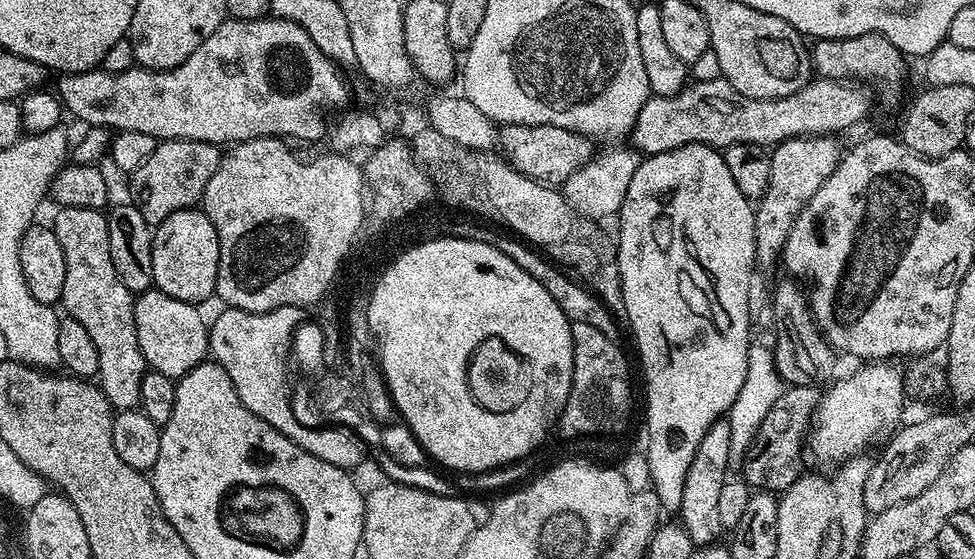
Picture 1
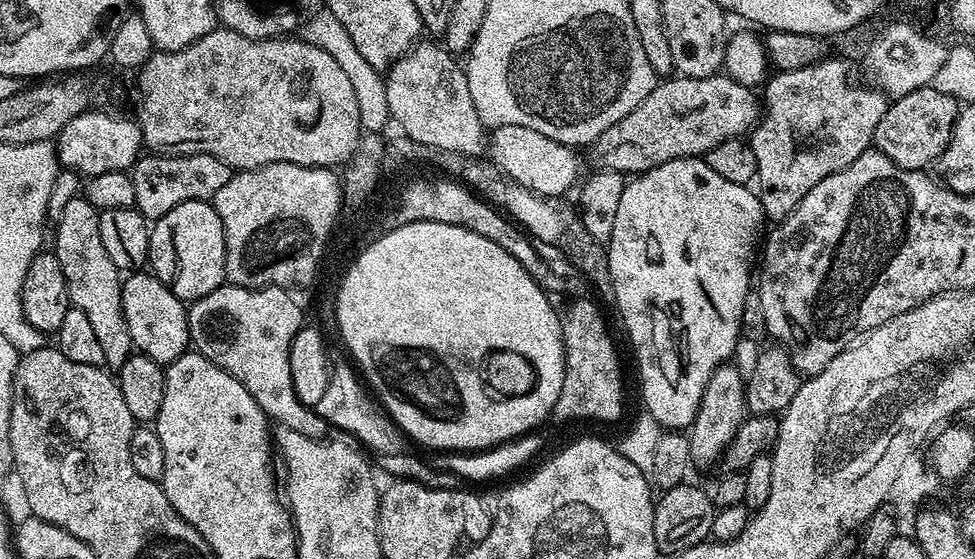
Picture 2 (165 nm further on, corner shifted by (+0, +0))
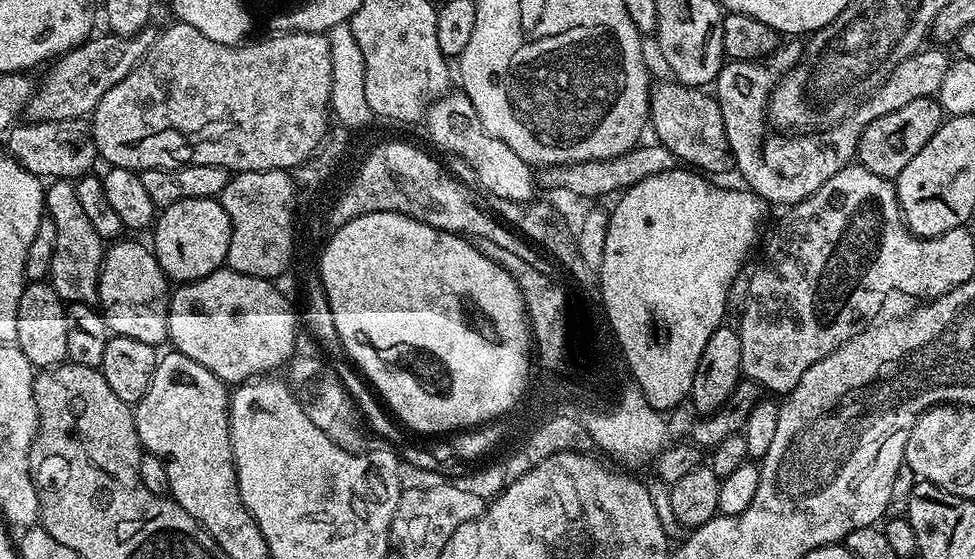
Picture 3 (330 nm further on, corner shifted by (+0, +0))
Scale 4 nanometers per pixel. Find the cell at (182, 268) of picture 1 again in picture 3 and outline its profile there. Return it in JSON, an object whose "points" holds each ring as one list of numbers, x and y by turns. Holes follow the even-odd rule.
{"points":[[190,198,163,209,154,224,154,255,172,282,200,280,225,267,230,250,232,223,219,199]]}

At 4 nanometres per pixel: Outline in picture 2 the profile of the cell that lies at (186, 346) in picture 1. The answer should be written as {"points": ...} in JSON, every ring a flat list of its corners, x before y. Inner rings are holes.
{"points":[[136,270,121,283,122,310,137,353,154,358,162,365,173,364,190,348,188,308,159,278,148,270]]}

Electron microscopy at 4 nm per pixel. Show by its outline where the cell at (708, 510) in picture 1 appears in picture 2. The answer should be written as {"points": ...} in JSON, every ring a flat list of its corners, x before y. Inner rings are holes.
{"points":[[735,363,719,364,710,374,710,382,706,382,706,390,702,390,702,402,698,402,698,414,694,414,692,427,686,435,690,442,689,461,693,469,708,468,717,463,726,446,738,434,738,426,746,419,745,409,745,377,736,369]]}

